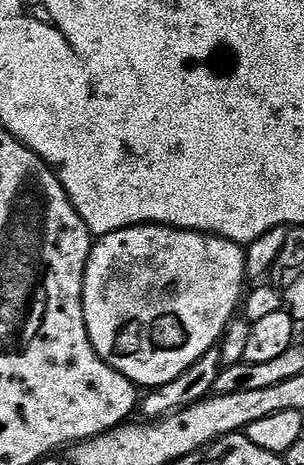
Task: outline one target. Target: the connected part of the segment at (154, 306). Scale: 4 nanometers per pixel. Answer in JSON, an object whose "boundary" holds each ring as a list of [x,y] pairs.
{"boundary":[[[141,223],[139,227],[127,227],[121,231],[115,231],[109,235],[97,238],[92,244],[92,252],[88,255],[88,264],[86,265],[86,273],[84,274],[84,320],[86,321],[88,336],[92,342],[92,348],[94,348],[94,350],[99,353],[100,358],[106,360],[114,370],[118,373],[122,373],[130,382],[139,385],[141,388],[155,389],[162,385],[166,385],[170,381],[174,381],[183,373],[183,371],[190,369],[190,365],[194,365],[194,361],[198,361],[206,354],[206,352],[213,350],[213,348],[219,344],[220,340],[223,339],[224,330],[227,329],[228,324],[233,322],[235,315],[232,314],[234,314],[235,311],[237,314],[238,308],[242,303],[242,296],[246,291],[246,287],[244,289],[244,283],[246,284],[246,276],[244,274],[244,253],[245,248],[241,246],[241,244],[231,243],[229,239],[219,239],[217,235],[204,235],[200,231],[183,231],[177,227],[159,227],[157,223]]]}

